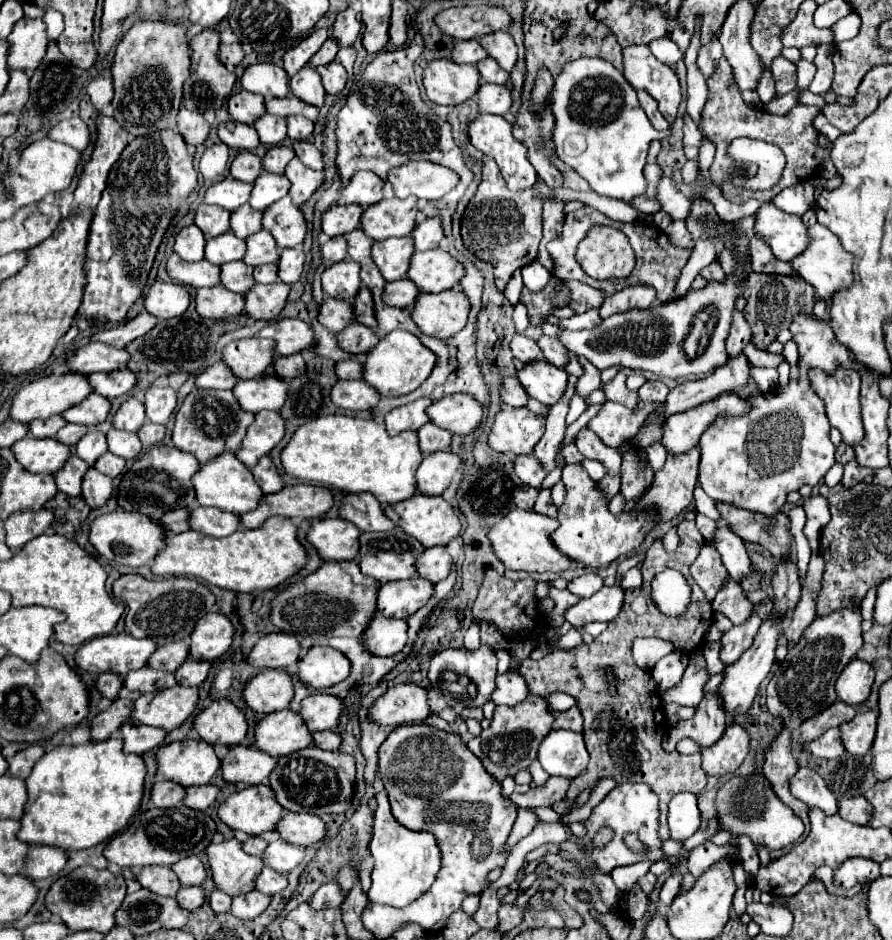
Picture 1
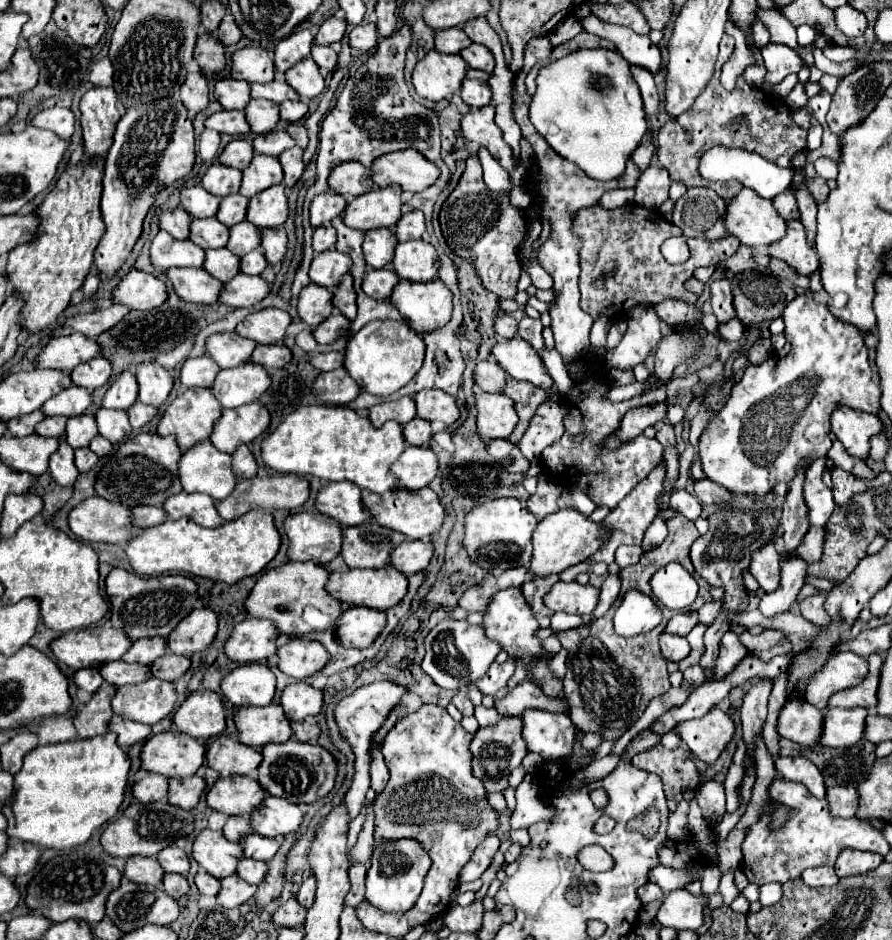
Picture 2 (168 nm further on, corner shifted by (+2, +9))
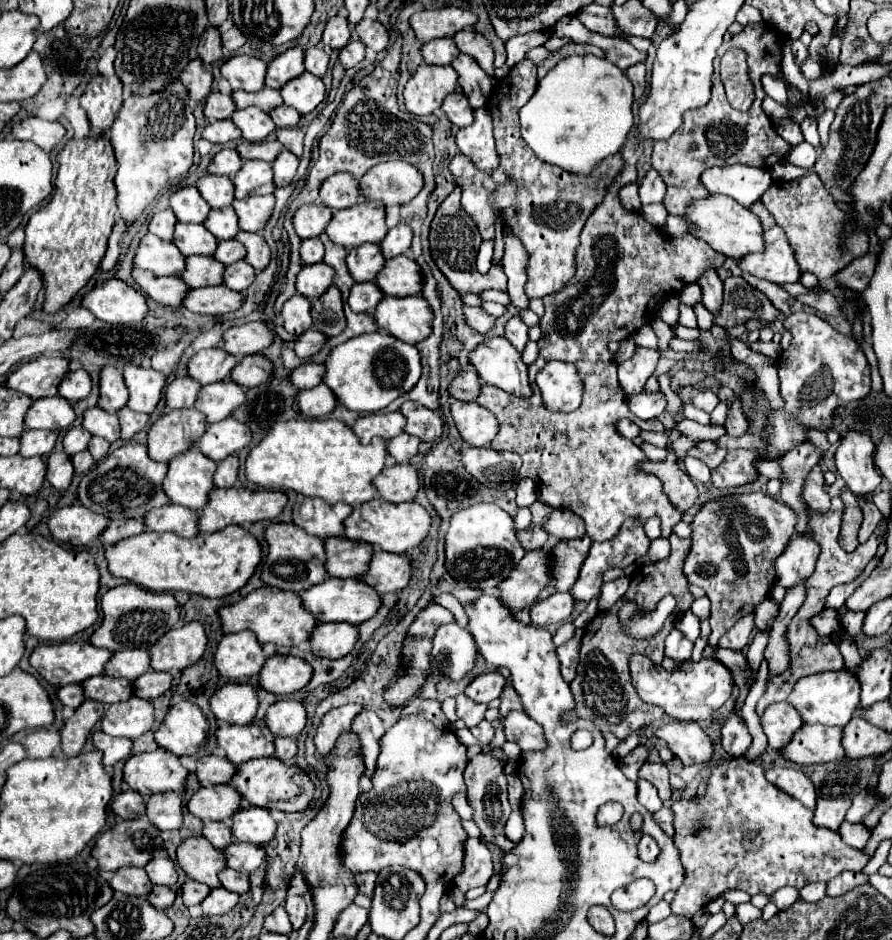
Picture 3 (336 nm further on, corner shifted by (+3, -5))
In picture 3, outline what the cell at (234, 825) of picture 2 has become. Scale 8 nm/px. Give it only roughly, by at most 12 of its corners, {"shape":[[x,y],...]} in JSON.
{"shape":[[225,821],[205,823],[203,835],[221,851],[233,841]]}

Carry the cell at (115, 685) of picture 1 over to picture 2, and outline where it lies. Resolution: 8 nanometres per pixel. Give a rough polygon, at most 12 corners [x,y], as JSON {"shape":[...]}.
{"shape":[[98,667],[74,673],[74,683],[94,693],[102,685]]}

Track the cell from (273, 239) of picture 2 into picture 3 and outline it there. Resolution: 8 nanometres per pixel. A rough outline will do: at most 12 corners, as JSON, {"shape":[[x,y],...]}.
{"shape":[[241,231],[237,241],[247,249],[245,261],[263,271],[271,249],[261,235]]}

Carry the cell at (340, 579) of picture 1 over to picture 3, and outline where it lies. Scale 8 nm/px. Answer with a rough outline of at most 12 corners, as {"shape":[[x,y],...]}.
{"shape":[[261,587],[219,611],[223,633],[295,647],[319,625],[299,595]]}

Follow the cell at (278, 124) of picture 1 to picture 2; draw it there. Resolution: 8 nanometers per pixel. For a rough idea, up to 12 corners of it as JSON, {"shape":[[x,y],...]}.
{"shape":[[252,99],[244,113],[254,133],[270,133],[280,119],[278,105]]}

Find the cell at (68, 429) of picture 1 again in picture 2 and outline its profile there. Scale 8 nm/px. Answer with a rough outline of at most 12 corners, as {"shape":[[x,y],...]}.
{"shape":[[44,417],[36,425],[36,435],[60,437],[66,417]]}

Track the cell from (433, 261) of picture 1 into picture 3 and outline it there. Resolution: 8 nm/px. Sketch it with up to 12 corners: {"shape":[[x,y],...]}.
{"shape":[[407,255],[389,259],[375,283],[385,295],[419,295],[421,267]]}

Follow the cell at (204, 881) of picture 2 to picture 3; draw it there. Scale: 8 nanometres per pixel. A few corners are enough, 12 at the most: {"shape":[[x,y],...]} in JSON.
{"shape":[[187,879],[183,885],[183,903],[201,905],[209,887]]}

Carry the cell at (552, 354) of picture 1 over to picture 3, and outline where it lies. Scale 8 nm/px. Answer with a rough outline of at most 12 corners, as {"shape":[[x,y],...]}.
{"shape":[[517,317],[505,325],[505,337],[519,353],[529,341],[527,327]]}

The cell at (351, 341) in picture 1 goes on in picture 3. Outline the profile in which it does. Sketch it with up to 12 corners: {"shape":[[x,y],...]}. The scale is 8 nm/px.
{"shape":[[315,329],[295,341],[295,353],[303,359],[323,349],[327,337]]}

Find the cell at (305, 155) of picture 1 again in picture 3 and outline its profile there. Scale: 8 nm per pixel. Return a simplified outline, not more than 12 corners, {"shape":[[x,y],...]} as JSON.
{"shape":[[277,129],[277,139],[293,155],[303,155],[303,131]]}

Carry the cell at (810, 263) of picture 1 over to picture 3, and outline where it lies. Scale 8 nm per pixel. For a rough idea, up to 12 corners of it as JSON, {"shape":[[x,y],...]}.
{"shape":[[765,231],[765,251],[739,267],[777,285],[797,283],[801,269],[785,231]]}

